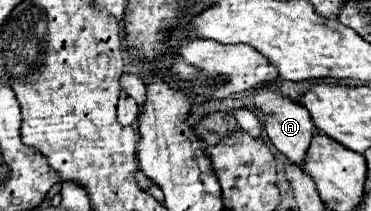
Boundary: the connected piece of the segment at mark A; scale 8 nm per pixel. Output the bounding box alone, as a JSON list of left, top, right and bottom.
[253,89,317,165]

